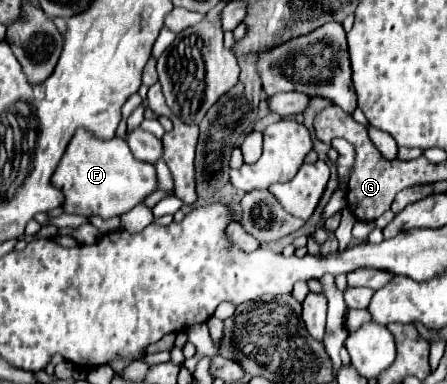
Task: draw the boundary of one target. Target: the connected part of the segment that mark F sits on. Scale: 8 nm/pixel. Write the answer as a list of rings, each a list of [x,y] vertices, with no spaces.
[[[78,130],[52,176],[52,184],[64,192],[64,212],[88,218],[112,218],[122,216],[136,204],[144,202],[144,198],[158,188],[158,178],[154,164],[136,160],[124,138],[98,140],[92,138],[90,132]]]

